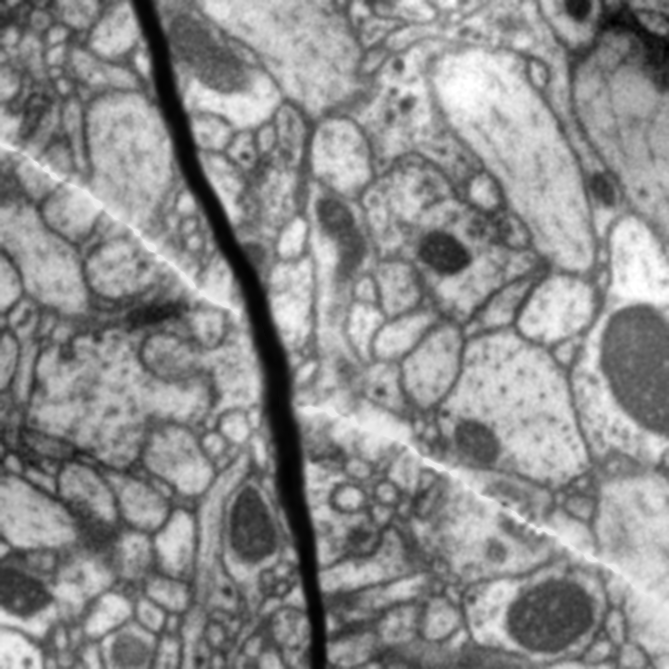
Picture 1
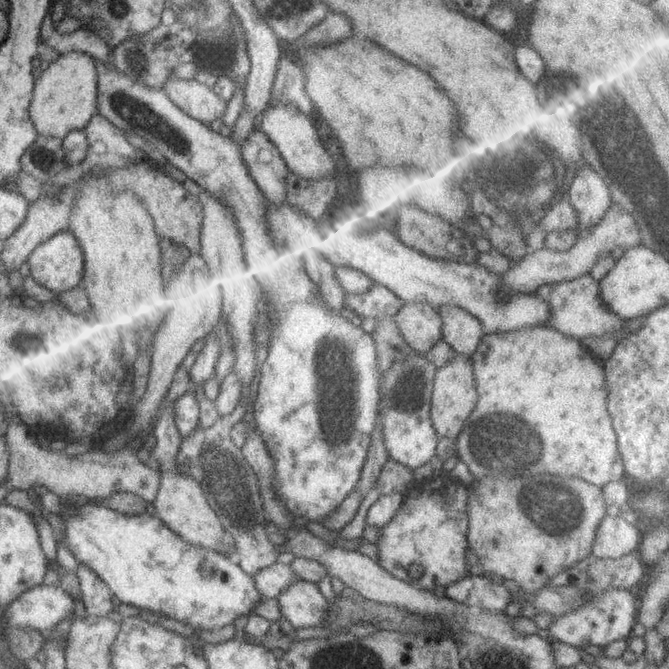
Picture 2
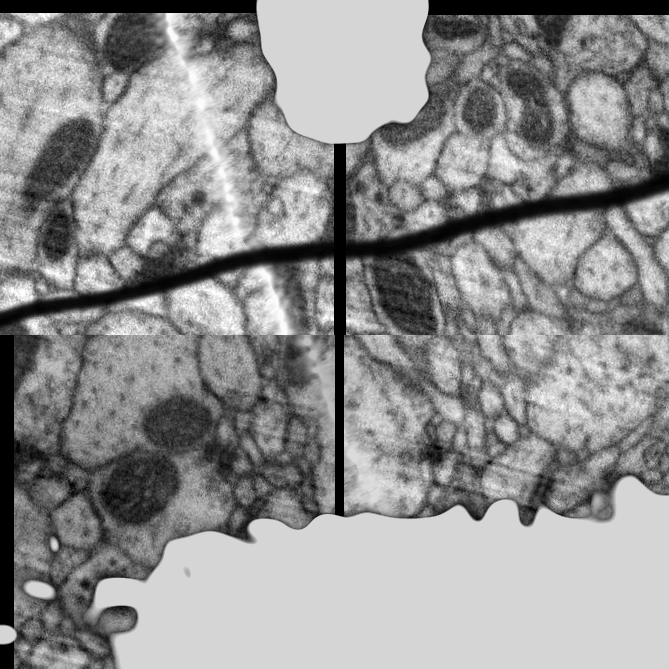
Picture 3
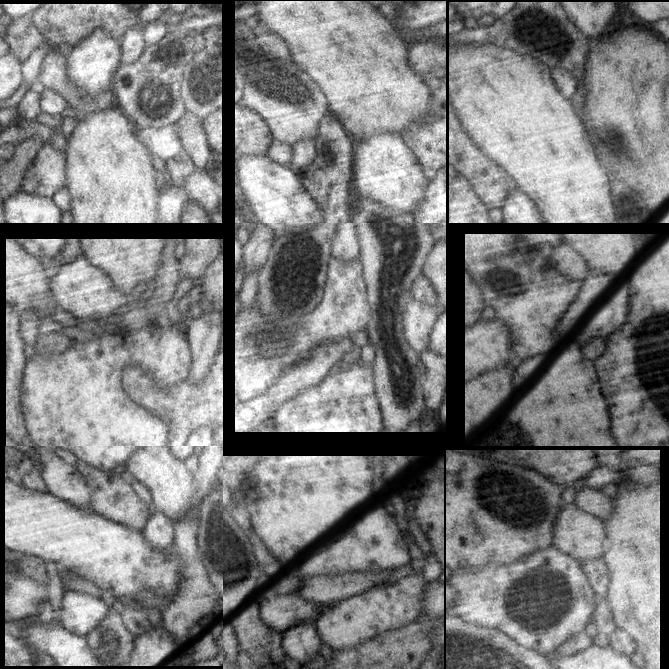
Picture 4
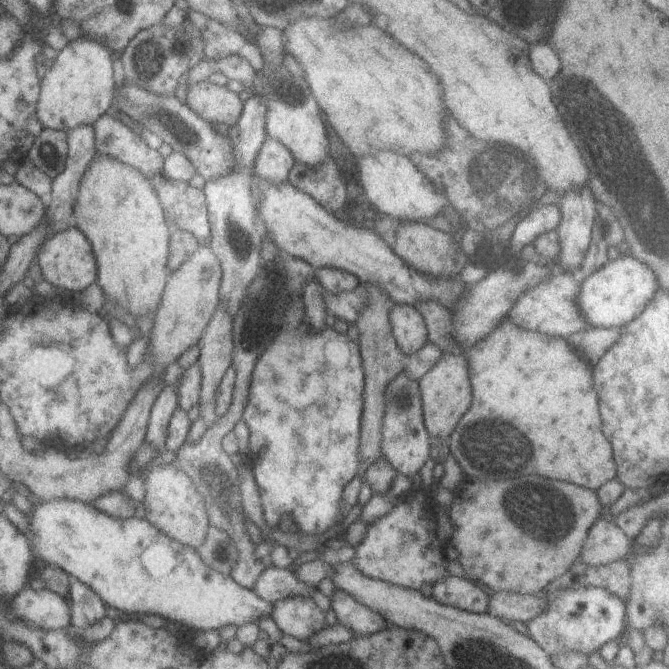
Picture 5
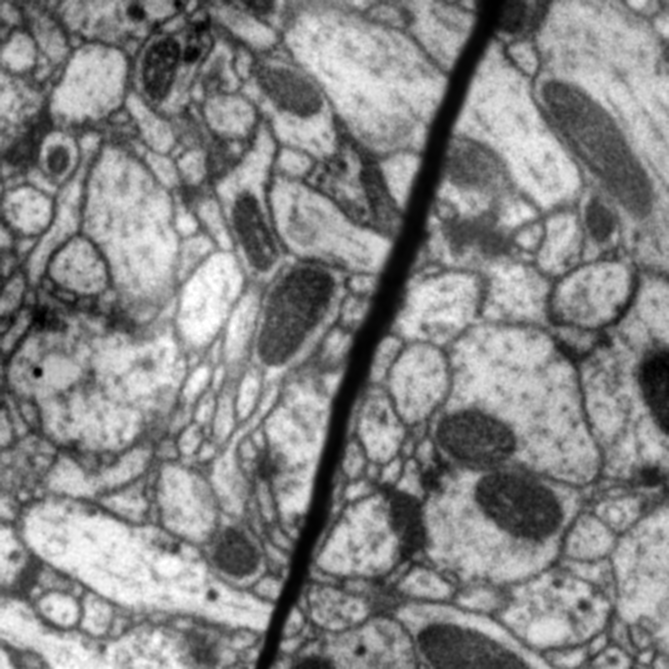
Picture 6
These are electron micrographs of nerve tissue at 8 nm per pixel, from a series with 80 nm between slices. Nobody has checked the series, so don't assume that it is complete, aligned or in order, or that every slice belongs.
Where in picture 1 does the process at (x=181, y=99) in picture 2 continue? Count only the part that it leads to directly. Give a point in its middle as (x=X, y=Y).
(x=208, y=133)

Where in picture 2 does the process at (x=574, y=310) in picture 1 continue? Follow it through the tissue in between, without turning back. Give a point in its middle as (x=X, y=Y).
(x=643, y=280)

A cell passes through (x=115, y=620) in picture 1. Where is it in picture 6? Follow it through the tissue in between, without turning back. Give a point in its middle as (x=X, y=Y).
(x=62, y=610)

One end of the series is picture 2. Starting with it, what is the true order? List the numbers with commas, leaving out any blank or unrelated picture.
2, 5, 6, 3, 4, 1

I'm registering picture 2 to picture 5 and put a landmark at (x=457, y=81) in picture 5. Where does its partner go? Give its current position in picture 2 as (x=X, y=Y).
(x=448, y=86)

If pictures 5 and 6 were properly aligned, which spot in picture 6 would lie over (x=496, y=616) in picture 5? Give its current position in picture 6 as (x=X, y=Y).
(x=475, y=609)

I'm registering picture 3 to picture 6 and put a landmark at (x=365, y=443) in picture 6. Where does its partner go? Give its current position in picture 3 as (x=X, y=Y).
(x=284, y=433)

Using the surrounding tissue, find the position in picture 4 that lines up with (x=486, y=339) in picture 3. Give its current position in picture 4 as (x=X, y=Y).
(x=202, y=376)

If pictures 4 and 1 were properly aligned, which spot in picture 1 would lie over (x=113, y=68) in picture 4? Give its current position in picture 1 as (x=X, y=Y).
(x=131, y=50)

